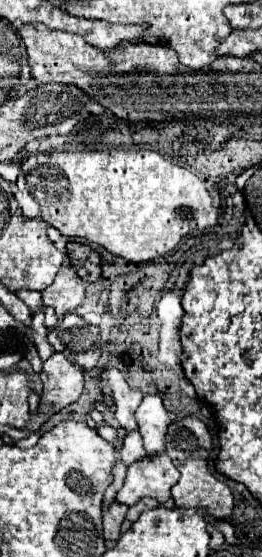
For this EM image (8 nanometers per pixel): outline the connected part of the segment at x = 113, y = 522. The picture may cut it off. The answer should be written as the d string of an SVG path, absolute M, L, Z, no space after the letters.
M116 502L104 512L104 538L106 540L118 540L120 538L120 526L126 518L126 512L128 512L128 506L118 506Z

